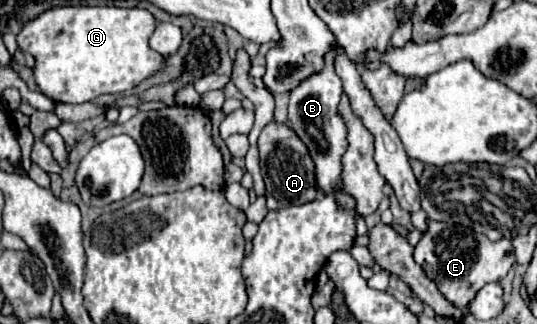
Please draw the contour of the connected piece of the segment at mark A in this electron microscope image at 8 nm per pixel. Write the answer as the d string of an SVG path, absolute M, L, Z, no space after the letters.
M269 122L263 128L257 144L259 144L261 174L263 174L269 196L273 196L281 206L301 206L317 198L319 188L315 184L313 158L293 128L289 128L287 124Z

